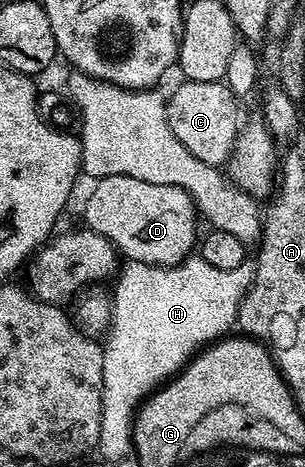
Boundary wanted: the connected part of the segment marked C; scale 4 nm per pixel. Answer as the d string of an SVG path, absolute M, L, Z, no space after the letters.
M183 80L181 84L175 87L174 94L169 94L166 103L168 127L172 127L172 135L176 135L176 139L180 139L180 143L184 143L184 147L188 147L188 151L192 151L192 155L196 155L196 159L200 159L200 163L225 166L234 151L234 141L240 132L240 124L238 125L239 98L229 89L225 80L209 81L208 83Z

